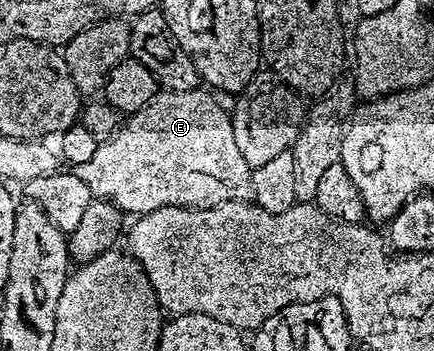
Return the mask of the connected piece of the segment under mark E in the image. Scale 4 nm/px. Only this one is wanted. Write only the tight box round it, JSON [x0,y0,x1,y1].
[77,90,253,214]

